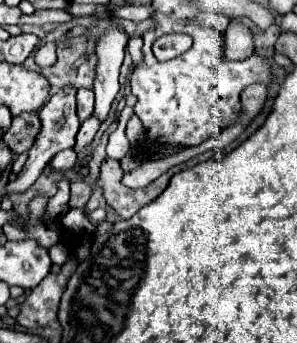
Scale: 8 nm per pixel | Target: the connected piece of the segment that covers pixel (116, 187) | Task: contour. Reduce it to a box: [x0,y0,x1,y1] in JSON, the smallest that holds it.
[96,158,180,218]

